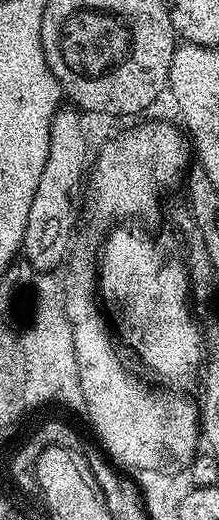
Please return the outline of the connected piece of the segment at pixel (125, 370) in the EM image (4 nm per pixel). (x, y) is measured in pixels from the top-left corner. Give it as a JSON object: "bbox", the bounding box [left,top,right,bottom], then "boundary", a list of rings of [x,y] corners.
{"bbox":[67,297,200,472],"boundary":[[[71,297],[67,304],[67,315],[70,317],[72,336],[75,340],[76,364],[79,370],[79,386],[82,389],[81,401],[86,404],[86,414],[90,417],[90,426],[98,437],[106,454],[129,472],[134,466],[154,466],[163,470],[174,470],[174,466],[190,466],[194,462],[194,453],[200,444],[200,410],[186,398],[173,398],[170,394],[161,394],[150,386],[145,386],[124,363],[118,359],[116,351],[110,347],[110,336],[106,332],[106,322],[98,311],[99,303],[90,298]]]}

